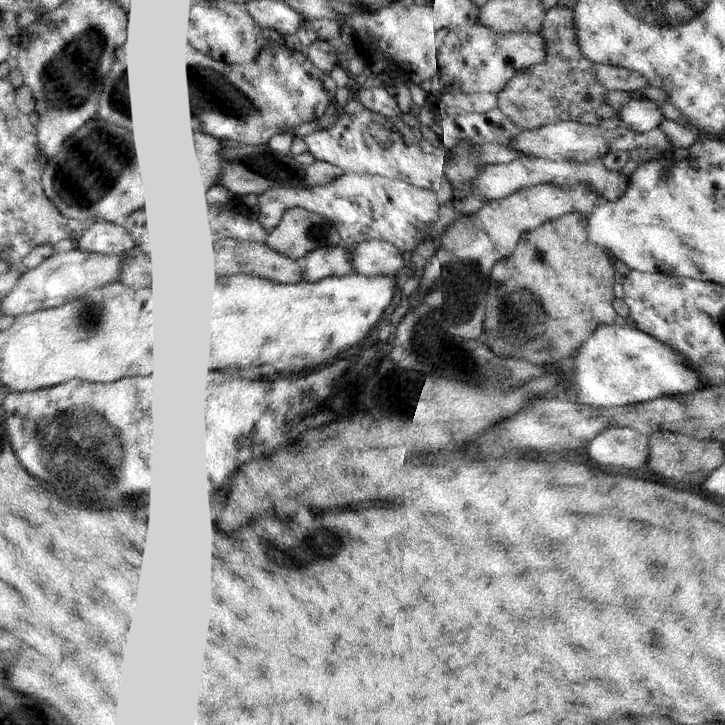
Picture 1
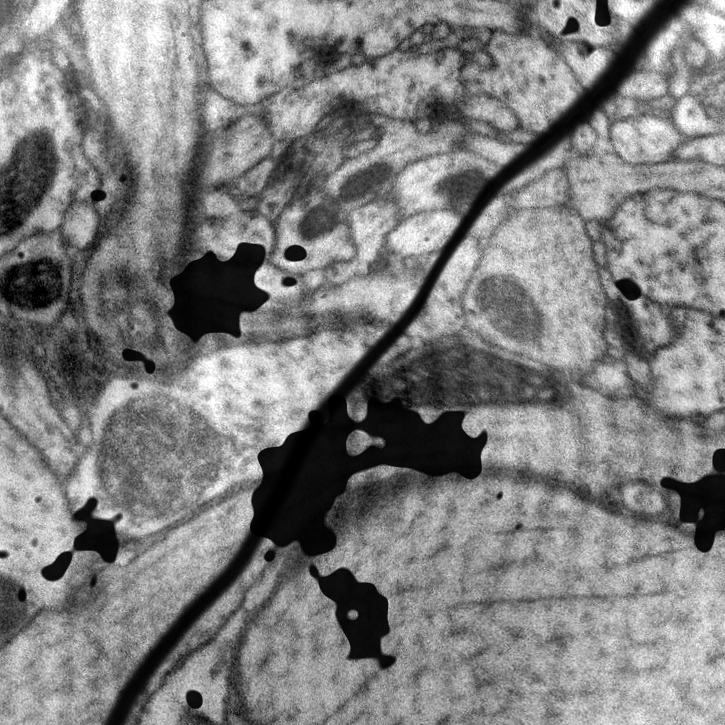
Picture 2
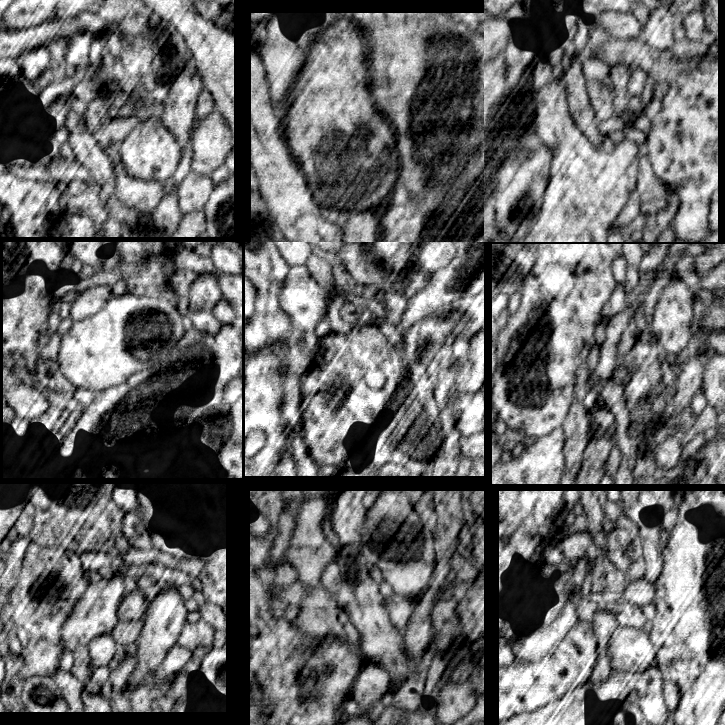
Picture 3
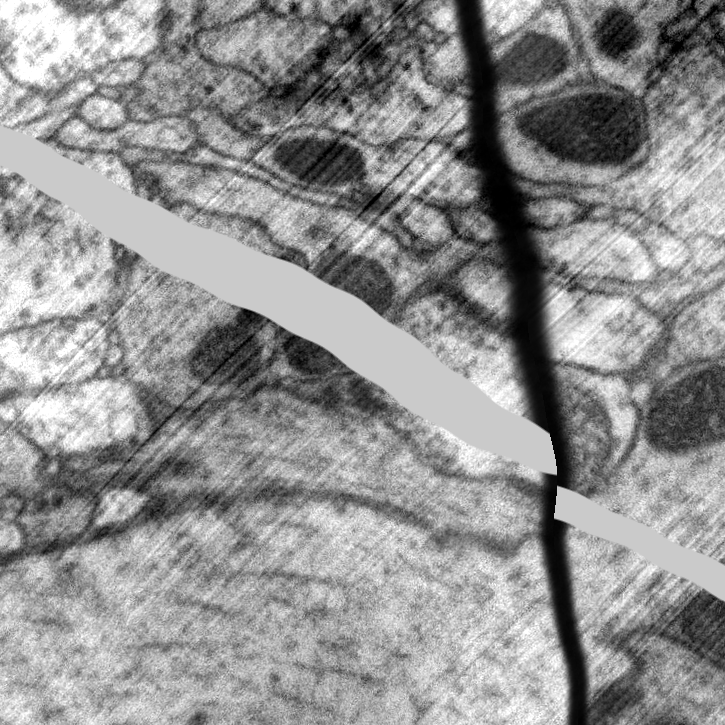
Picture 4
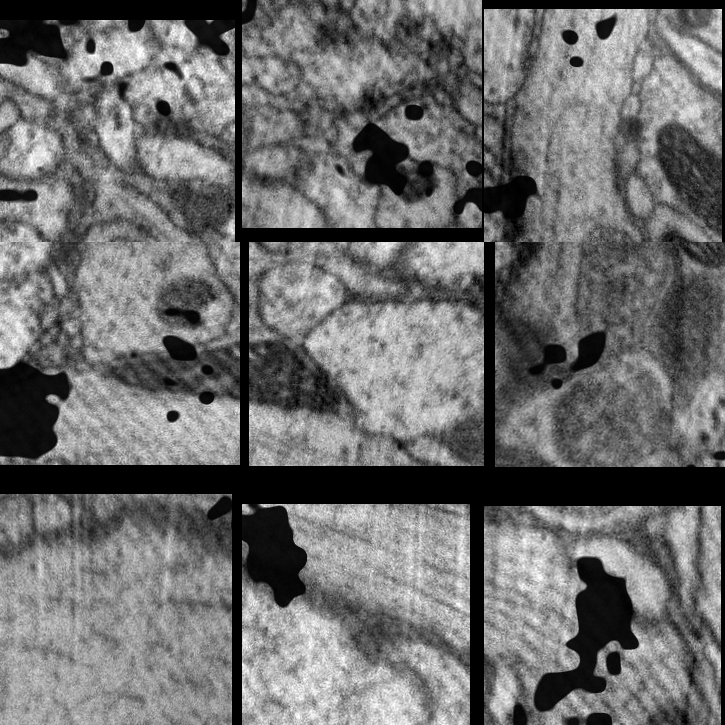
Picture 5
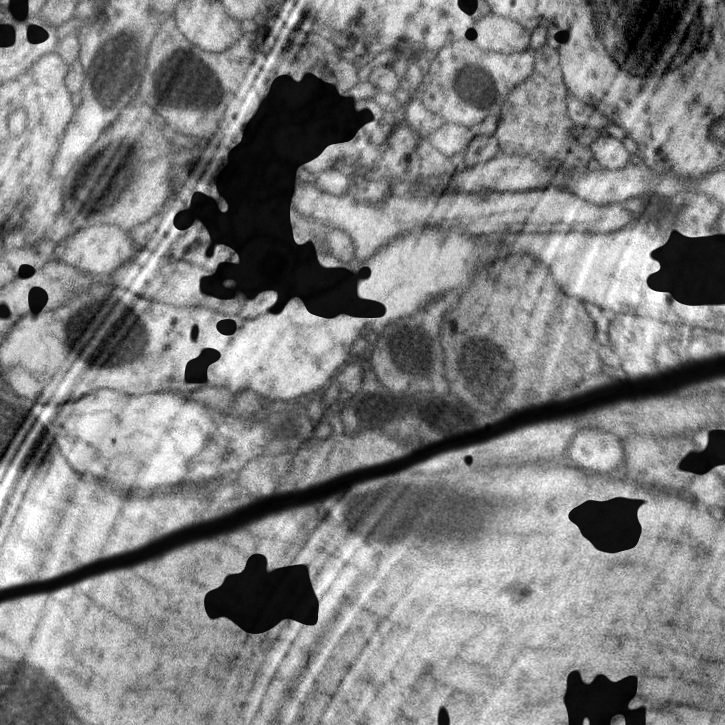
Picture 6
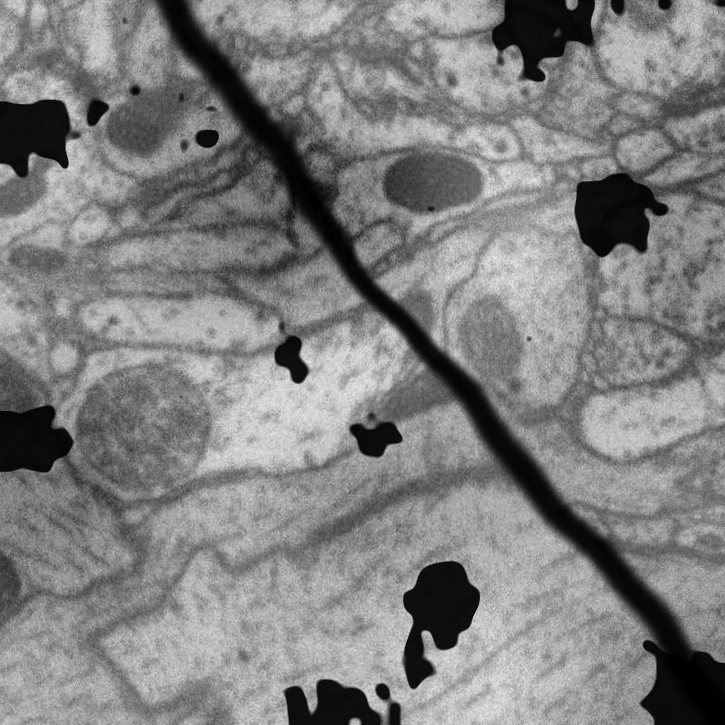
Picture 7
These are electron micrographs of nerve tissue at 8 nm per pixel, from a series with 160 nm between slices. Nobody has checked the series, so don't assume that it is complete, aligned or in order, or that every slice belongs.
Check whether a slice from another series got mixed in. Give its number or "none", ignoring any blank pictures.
3

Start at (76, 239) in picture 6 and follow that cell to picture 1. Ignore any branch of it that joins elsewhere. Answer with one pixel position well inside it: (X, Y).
(103, 238)

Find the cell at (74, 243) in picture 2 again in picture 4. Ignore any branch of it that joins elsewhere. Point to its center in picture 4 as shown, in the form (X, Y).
(667, 252)

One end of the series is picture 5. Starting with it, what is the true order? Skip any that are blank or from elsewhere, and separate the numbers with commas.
5, 2, 7, 4, 1, 6

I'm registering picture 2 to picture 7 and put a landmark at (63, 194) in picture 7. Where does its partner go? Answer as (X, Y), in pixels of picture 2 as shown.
(39, 205)

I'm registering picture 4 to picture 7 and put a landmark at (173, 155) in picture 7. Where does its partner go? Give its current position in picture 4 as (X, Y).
(553, 164)

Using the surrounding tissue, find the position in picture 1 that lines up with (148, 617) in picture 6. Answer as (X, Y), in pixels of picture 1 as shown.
(233, 669)

